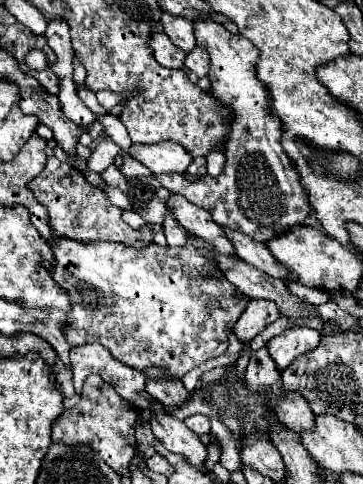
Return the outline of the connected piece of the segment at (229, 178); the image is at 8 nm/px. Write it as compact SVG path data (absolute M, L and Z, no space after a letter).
M216 21L194 23L194 35L196 35L196 45L206 49L210 55L210 73L208 73L210 91L208 93L216 101L220 101L224 107L228 107L228 111L234 119L230 123L230 133L226 135L226 141L222 145L226 165L217 177L206 174L200 176L200 179L194 183L186 181L186 173L166 173L166 175L156 175L156 177L172 193L180 193L190 203L206 209L212 215L212 221L218 223L220 227L238 229L240 233L244 233L260 243L266 243L266 241L274 239L276 235L286 233L292 227L304 225L304 219L310 215L310 201L308 201L308 193L300 185L300 175L298 175L294 161L286 155L286 151L280 145L282 121L276 115L272 115L272 109L268 105L268 89L256 77L256 61L260 57L260 51L246 37L228 33L224 29L224 25L220 25Z

